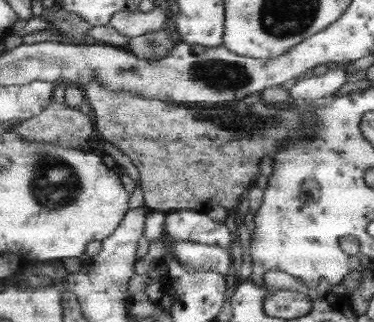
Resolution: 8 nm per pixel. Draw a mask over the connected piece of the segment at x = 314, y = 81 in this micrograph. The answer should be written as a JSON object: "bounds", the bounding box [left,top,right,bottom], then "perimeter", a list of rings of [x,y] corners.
{"bounds":[289,67,346,101],"perimeter":[[[341,67],[319,71],[308,74],[289,89],[289,95],[293,101],[297,99],[319,99],[329,97],[345,83],[346,73]]]}

